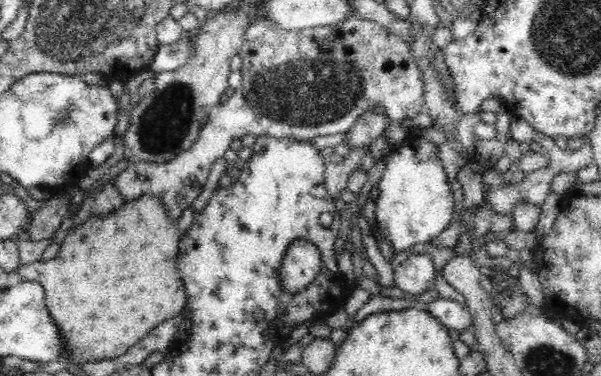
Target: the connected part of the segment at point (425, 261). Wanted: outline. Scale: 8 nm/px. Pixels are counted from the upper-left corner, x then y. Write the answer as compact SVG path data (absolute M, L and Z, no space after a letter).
M408 253L408 258L395 267L395 286L408 292L408 296L417 297L433 289L436 278L435 270L434 262L428 253Z

